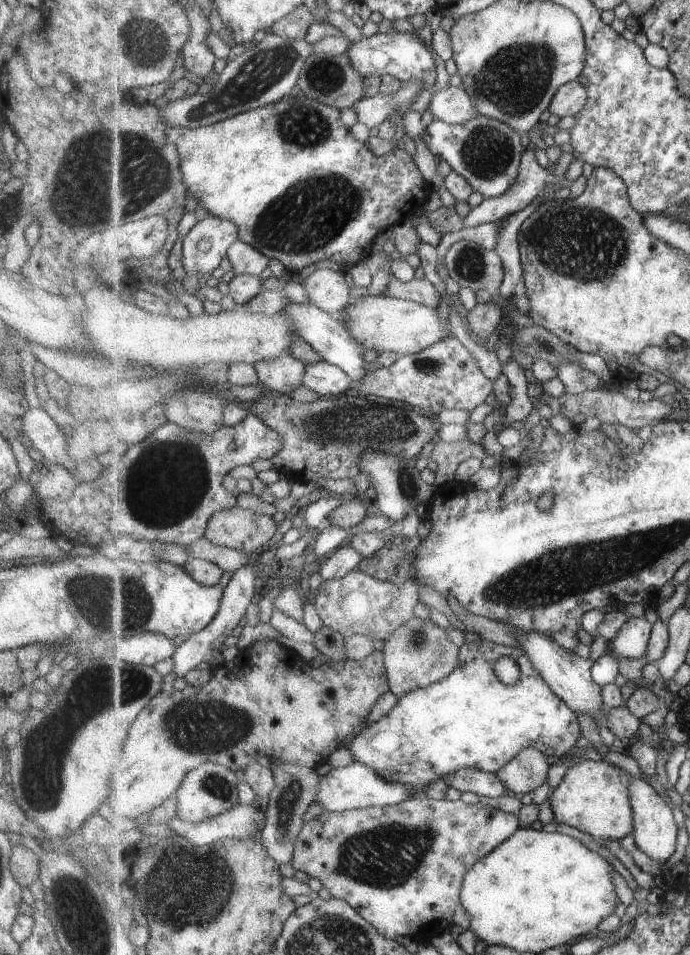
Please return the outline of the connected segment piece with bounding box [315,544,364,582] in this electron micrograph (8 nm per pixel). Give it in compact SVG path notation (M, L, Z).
M345 544L331 553L328 559L322 560L315 568L319 571L322 582L327 582L327 580L347 576L349 572L358 568L363 557L353 546Z

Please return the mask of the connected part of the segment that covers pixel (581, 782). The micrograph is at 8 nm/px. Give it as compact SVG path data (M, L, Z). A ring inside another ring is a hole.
M585 760L567 769L561 782L549 797L554 819L557 822L575 827L597 840L619 841L635 832L632 799L629 796L631 774L607 761Z

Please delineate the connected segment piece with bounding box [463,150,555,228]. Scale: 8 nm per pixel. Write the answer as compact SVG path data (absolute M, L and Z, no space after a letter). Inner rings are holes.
M531 150L524 155L521 172L513 189L503 196L484 198L481 204L470 208L463 222L467 228L499 222L501 218L527 208L534 202L535 196L543 190L545 184L554 179L550 172L542 170L541 164L537 162L537 152Z

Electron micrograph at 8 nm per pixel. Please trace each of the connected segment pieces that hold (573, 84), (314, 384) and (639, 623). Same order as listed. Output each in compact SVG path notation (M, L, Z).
M579 80L571 81L557 90L548 110L560 118L565 118L565 116L575 117L585 108L587 100L587 90L581 82Z
M325 360L307 365L303 374L303 387L319 396L336 396L348 394L351 377L344 371Z
M646 616L629 617L615 636L606 640L606 646L619 658L641 659L649 650L653 626Z

